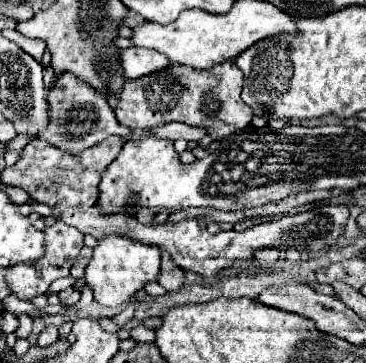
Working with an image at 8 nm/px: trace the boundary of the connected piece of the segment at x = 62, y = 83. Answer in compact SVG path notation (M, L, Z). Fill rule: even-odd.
M64 73L50 89L48 101L50 101L52 119L50 119L48 129L40 135L40 139L52 143L58 149L64 149L70 153L80 153L110 135L120 135L122 139L130 139L130 135L132 135L132 129L128 129L116 121L114 111L110 109L106 99L98 91L88 87L88 83L78 81L74 75Z

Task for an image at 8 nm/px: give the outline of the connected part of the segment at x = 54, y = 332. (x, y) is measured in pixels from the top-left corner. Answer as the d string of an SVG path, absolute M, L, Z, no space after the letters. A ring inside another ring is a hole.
M46 327L44 333L38 337L38 347L48 347L58 341L58 329L56 327Z

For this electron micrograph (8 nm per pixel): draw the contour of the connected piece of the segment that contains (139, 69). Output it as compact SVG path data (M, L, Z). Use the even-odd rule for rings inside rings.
M140 47L124 49L120 55L120 61L124 67L126 79L138 79L144 75L152 75L172 65L166 59L166 55L160 55L158 51L152 51L152 49L140 49Z

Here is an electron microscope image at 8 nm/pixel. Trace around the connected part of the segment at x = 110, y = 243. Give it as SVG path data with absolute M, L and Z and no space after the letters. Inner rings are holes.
M110 235L98 241L92 261L86 267L84 281L92 289L94 301L98 301L104 307L118 307L122 303L128 303L138 291L144 289L146 283L158 281L158 273L160 273L160 251L156 247L136 243L120 235Z

